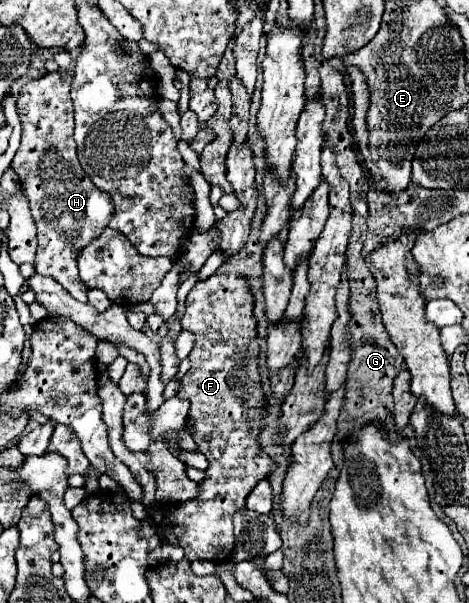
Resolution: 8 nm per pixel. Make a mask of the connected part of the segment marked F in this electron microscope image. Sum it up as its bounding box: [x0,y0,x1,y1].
[153,275,277,561]

